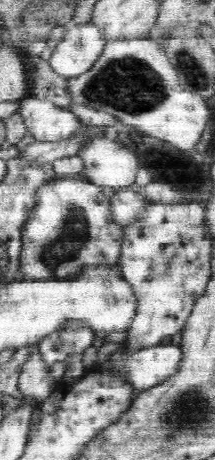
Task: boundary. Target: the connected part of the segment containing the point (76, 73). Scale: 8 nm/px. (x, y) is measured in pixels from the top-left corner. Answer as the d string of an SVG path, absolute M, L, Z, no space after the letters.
M89 23L68 24L61 42L53 47L48 62L55 73L67 79L77 79L94 66L104 45L100 31Z

